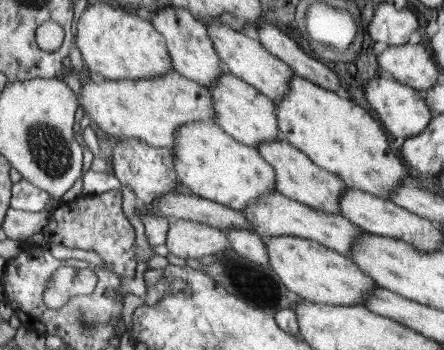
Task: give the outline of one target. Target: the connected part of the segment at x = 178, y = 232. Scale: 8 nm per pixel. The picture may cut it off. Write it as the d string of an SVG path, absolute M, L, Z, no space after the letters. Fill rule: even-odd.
M188 220L171 222L166 245L171 254L189 260L192 264L201 256L214 255L231 248L222 229Z

